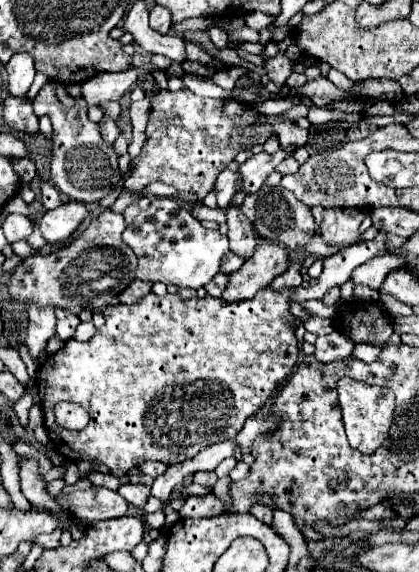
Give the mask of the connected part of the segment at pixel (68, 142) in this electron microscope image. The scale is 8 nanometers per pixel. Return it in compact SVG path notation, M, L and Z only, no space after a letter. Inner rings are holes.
M44 84L33 99L33 111L39 118L50 116L54 126L54 156L50 160L52 180L56 188L70 196L72 200L80 202L98 202L104 198L114 184L120 180L118 172L118 156L114 154L112 146L108 146L100 136L100 126L96 122L88 120L88 104L84 96L74 98L72 112L66 112L66 108L58 102L52 84ZM56 102L56 104L52 104Z

